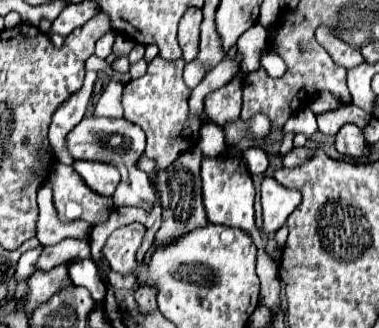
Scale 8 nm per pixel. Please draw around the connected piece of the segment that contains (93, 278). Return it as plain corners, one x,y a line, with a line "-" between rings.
73,259
69,263
69,275
75,285
83,285
89,289
95,301
103,301
107,295
107,287
97,273
97,265
93,259

